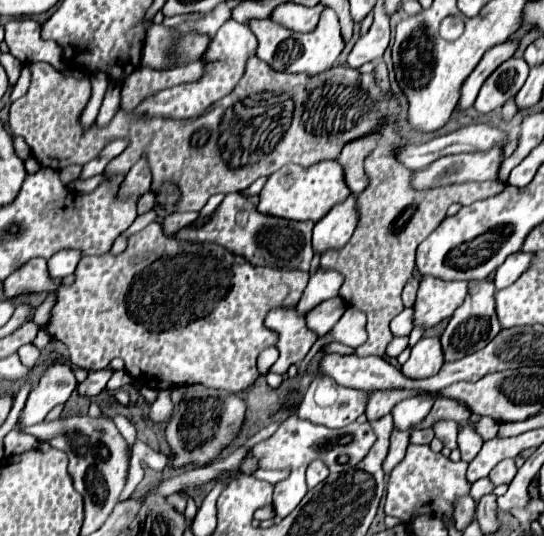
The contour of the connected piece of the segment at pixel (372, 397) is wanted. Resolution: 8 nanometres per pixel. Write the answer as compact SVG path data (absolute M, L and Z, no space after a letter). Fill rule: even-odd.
M379 390L379 392L373 392L369 394L369 402L367 402L367 420L379 420L383 418L385 414L389 414L393 410L393 406L405 398L411 398L411 396L421 396L425 392L407 392L407 390Z

